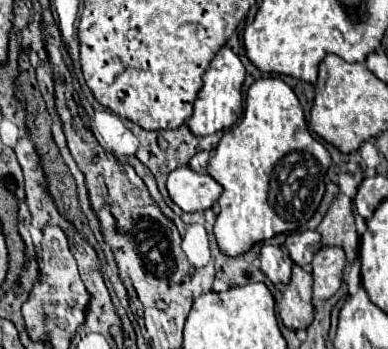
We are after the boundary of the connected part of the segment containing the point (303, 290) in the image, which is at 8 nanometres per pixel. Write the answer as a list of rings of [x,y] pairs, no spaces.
[[[292,266],[292,280],[282,294],[282,302],[278,306],[280,318],[286,328],[300,330],[308,328],[314,320],[312,306],[312,274],[304,272],[300,266]]]

